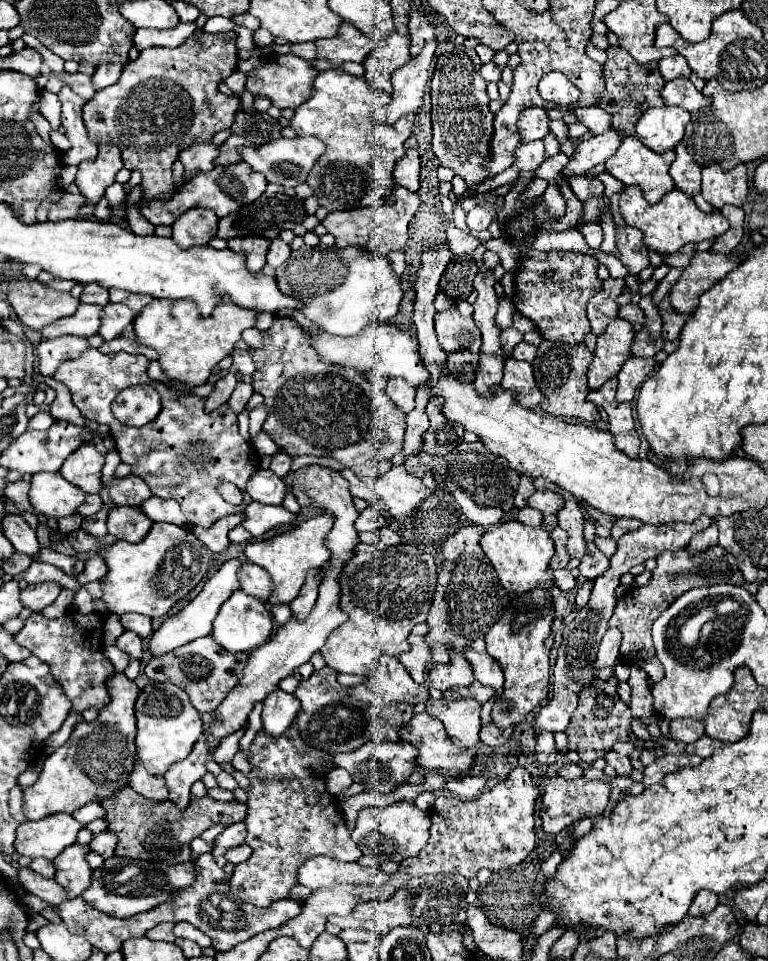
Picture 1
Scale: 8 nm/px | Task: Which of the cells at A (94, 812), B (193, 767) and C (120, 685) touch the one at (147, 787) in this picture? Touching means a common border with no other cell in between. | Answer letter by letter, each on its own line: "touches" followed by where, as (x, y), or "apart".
A: apart
B: touches (166, 785)
C: touches (132, 771)

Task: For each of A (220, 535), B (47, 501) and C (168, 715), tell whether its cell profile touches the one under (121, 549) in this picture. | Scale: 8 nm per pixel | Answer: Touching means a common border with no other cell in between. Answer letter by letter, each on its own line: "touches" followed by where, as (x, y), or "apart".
A: touches (200, 540)
B: apart
C: apart

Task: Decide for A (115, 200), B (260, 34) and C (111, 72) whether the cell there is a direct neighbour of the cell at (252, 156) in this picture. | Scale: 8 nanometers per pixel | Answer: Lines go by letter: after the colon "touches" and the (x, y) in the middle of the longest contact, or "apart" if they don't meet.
A: apart
B: apart
C: apart

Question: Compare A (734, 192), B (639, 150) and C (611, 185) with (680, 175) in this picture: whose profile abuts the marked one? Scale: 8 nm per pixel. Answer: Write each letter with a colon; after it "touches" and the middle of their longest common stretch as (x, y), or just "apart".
A: touches (701, 179)
B: touches (669, 169)
C: apart

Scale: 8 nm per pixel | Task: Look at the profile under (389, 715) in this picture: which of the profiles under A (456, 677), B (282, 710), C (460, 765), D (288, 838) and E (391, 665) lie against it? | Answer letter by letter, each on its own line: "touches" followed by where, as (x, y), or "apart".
A: apart
B: touches (299, 707)
C: touches (403, 725)
D: touches (308, 744)
E: touches (359, 699)

